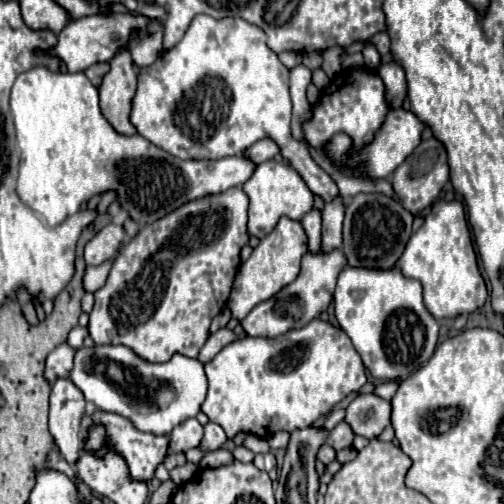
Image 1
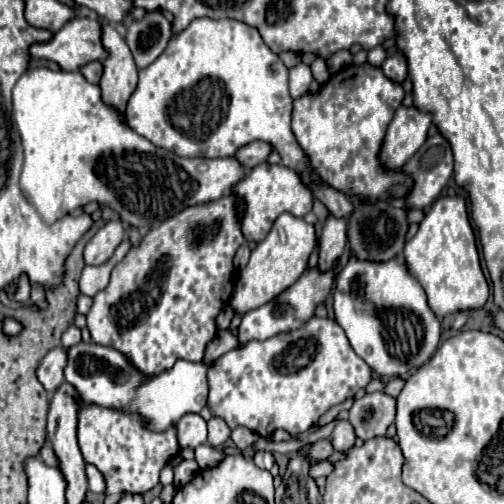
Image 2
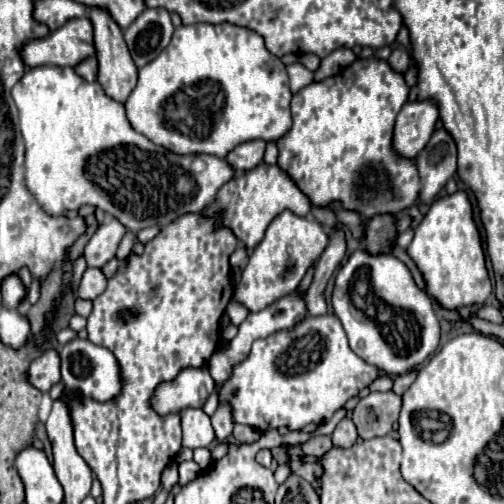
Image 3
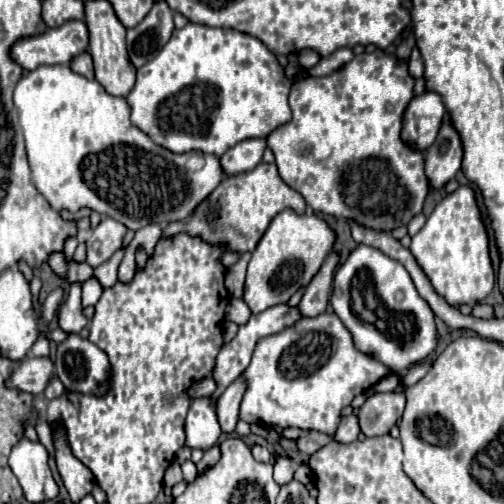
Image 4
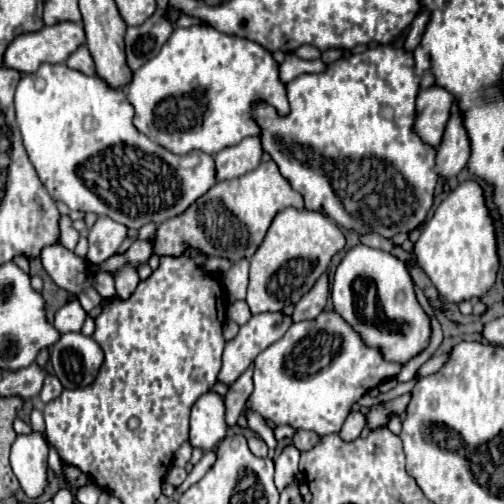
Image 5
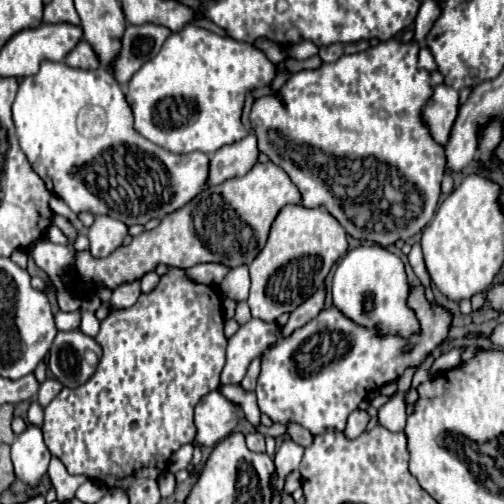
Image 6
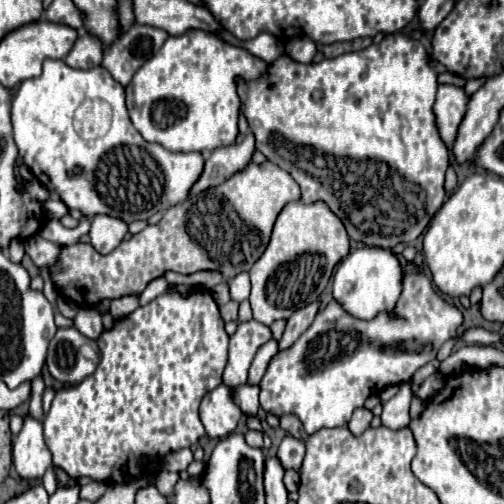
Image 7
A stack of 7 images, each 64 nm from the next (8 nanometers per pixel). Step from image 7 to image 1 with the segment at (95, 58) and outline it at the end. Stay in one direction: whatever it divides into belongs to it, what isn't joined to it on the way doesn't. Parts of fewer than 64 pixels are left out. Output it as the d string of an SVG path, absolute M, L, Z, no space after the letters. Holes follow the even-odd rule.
M104 62L104 64L94 64L94 66L90 66L84 74L86 74L88 80L98 88L98 86L102 84L102 78L108 74L108 70L110 70L110 64Z

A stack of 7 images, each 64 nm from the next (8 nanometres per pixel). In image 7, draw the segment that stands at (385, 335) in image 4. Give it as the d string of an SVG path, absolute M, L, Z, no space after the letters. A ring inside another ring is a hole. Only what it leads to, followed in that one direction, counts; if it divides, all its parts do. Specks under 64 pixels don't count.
M362 246L350 252L334 270L334 300L354 318L372 320L386 312L394 316L396 302L402 294L402 266L392 250Z

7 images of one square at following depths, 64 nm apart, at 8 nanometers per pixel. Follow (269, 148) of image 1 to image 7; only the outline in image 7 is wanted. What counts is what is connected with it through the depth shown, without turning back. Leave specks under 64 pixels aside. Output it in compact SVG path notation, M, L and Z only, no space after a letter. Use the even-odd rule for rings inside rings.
M248 132L240 144L216 148L212 154L208 154L204 172L202 172L200 180L196 182L196 188L192 188L190 194L218 186L224 180L228 180L230 176L234 176L236 172L244 170L250 164L254 150L256 148L254 148L254 134L252 132Z

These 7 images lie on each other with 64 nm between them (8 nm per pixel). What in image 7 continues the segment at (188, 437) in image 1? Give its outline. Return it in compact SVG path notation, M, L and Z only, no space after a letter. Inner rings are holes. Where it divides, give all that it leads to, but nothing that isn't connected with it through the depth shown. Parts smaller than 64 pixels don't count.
M220 384L204 400L200 402L200 422L206 430L208 438L224 438L230 432L234 432L238 420L242 418L242 410L232 400L230 386Z

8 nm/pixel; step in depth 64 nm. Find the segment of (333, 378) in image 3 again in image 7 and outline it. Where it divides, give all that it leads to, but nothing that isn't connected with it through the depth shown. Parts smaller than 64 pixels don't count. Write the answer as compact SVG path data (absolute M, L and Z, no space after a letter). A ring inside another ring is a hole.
M410 262L404 266L404 290L396 306L398 318L390 318L388 314L376 316L376 320L356 320L348 316L336 300L332 300L324 310L318 312L312 326L286 350L278 350L278 354L268 362L266 374L260 380L260 406L264 412L282 418L286 414L294 414L304 424L308 434L314 434L322 428L348 426L352 410L364 406L364 400L372 394L382 392L386 386L402 384L412 378L412 374L436 358L440 346L458 336L458 326L462 324L462 312L450 304L446 304L432 288L430 280Z

